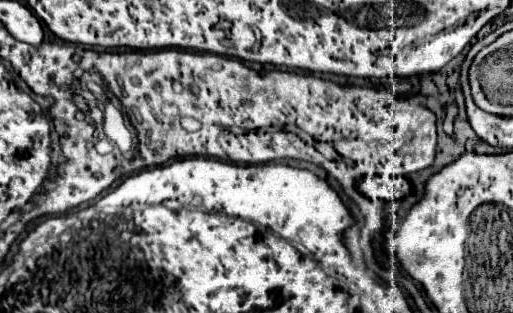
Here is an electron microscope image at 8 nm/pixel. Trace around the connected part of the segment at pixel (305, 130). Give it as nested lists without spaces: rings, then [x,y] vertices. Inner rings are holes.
[[[167,48],[167,50],[151,50],[151,52],[141,52],[141,50],[127,50],[127,52],[101,52],[101,56],[117,56],[117,72],[109,72],[109,68],[101,68],[101,64],[93,64],[93,56],[87,56],[87,64],[107,82],[109,90],[121,100],[125,112],[129,114],[129,122],[131,126],[137,130],[137,156],[133,156],[133,160],[129,160],[125,164],[125,170],[129,172],[137,172],[141,168],[147,168],[147,166],[157,166],[161,162],[167,162],[171,158],[185,158],[185,156],[207,156],[207,158],[219,158],[219,160],[225,160],[225,162],[241,162],[241,164],[263,164],[263,162],[269,162],[269,160],[279,160],[279,158],[295,158],[295,160],[307,160],[307,162],[313,162],[321,168],[325,168],[329,174],[333,174],[343,190],[355,200],[355,204],[359,204],[361,210],[366,207],[367,198],[355,190],[355,184],[357,184],[357,176],[367,176],[367,174],[375,174],[375,176],[382,176],[384,181],[393,181],[393,176],[396,176],[396,188],[397,180],[399,178],[407,178],[413,172],[419,172],[419,170],[425,170],[433,164],[435,160],[435,148],[437,148],[437,128],[435,128],[435,114],[431,110],[427,110],[425,106],[421,106],[415,98],[411,100],[395,100],[391,98],[391,94],[387,90],[373,90],[373,88],[357,88],[357,86],[339,86],[335,82],[329,82],[329,80],[321,80],[321,78],[313,78],[313,76],[301,76],[301,74],[289,74],[289,72],[277,72],[277,70],[271,70],[271,72],[265,72],[265,74],[259,74],[247,66],[243,66],[241,62],[233,60],[233,58],[227,58],[227,56],[219,56],[219,54],[199,54],[199,52],[185,52],[185,50],[177,50],[177,48]],[[163,104],[173,104],[177,106],[181,112],[177,118],[167,118],[161,108]],[[183,116],[191,116],[195,120],[201,122],[201,128],[197,132],[187,132],[183,126],[181,126],[181,118]],[[317,144],[331,144],[333,150],[337,154],[333,154],[331,158],[323,156],[317,148]]]

